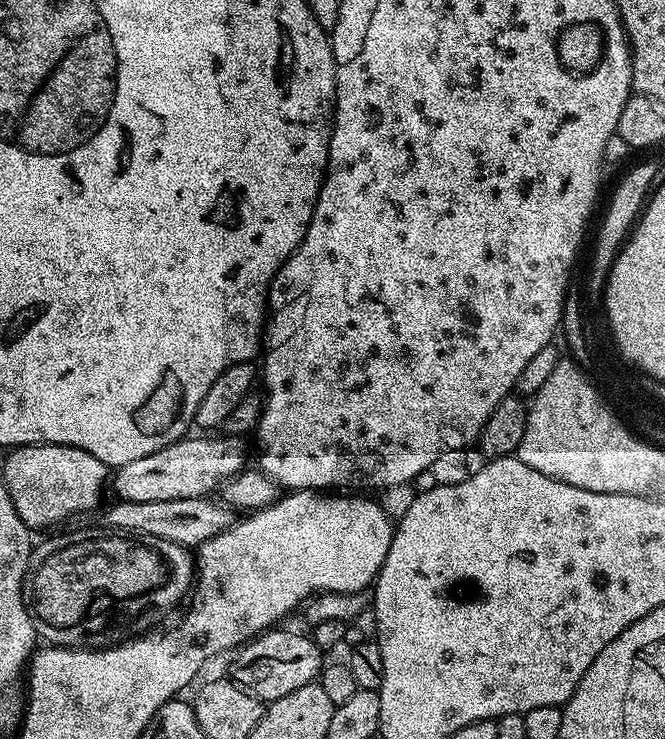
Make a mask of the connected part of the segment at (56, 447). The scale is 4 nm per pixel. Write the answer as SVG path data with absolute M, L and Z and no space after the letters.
M22 444L9 452L12 453L4 460L2 478L18 518L28 529L48 528L101 507L104 488L106 492L110 484L110 469L94 454L65 444Z

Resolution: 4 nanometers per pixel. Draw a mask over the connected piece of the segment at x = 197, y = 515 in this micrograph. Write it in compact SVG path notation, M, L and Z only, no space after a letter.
M199 496L198 498L174 498L170 502L130 502L117 499L108 509L105 507L103 527L118 532L129 532L150 538L162 538L174 542L189 550L205 544L220 532L225 532L233 523L234 516L223 503L215 499Z

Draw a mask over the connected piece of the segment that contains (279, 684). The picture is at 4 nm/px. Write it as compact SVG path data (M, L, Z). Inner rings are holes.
M272 628L243 645L239 652L231 677L240 687L248 689L262 702L271 702L285 697L299 687L313 683L324 666L323 651L306 634L290 634L283 628Z

